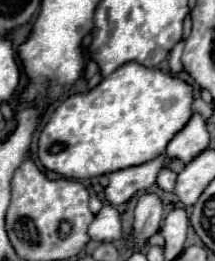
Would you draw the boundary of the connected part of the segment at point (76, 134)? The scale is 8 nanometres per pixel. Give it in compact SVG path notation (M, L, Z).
M136 61L124 63L112 75L104 77L92 91L76 93L60 103L50 115L38 139L38 159L46 169L52 169L68 179L90 179L118 169L142 165L156 159L166 151L170 139L192 117L194 87L180 77L164 73L162 69L150 69Z

